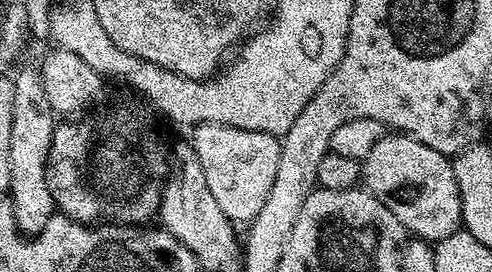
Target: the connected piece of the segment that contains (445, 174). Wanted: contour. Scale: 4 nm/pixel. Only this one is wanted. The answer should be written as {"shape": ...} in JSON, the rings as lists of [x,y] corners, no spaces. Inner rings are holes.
{"shape":[[[386,133],[363,158],[360,177],[365,188],[380,199],[415,238],[437,243],[459,232],[462,196],[453,160],[447,154],[433,151],[409,134]]]}

